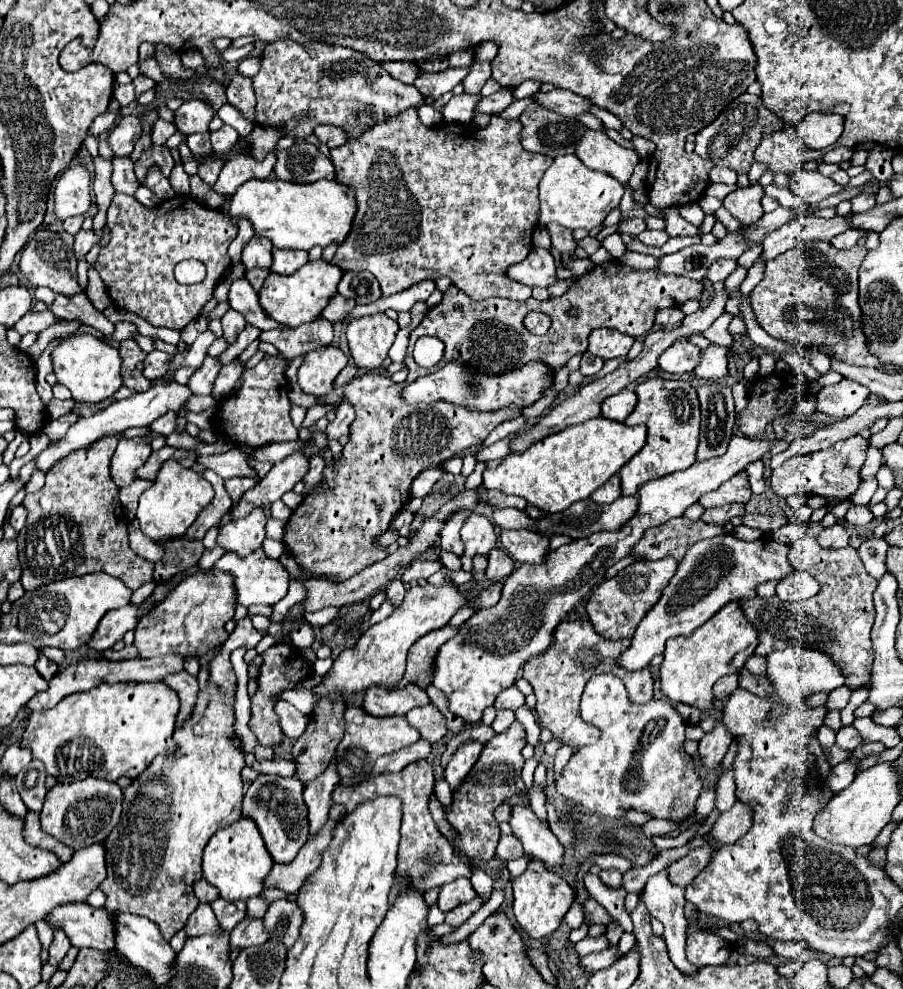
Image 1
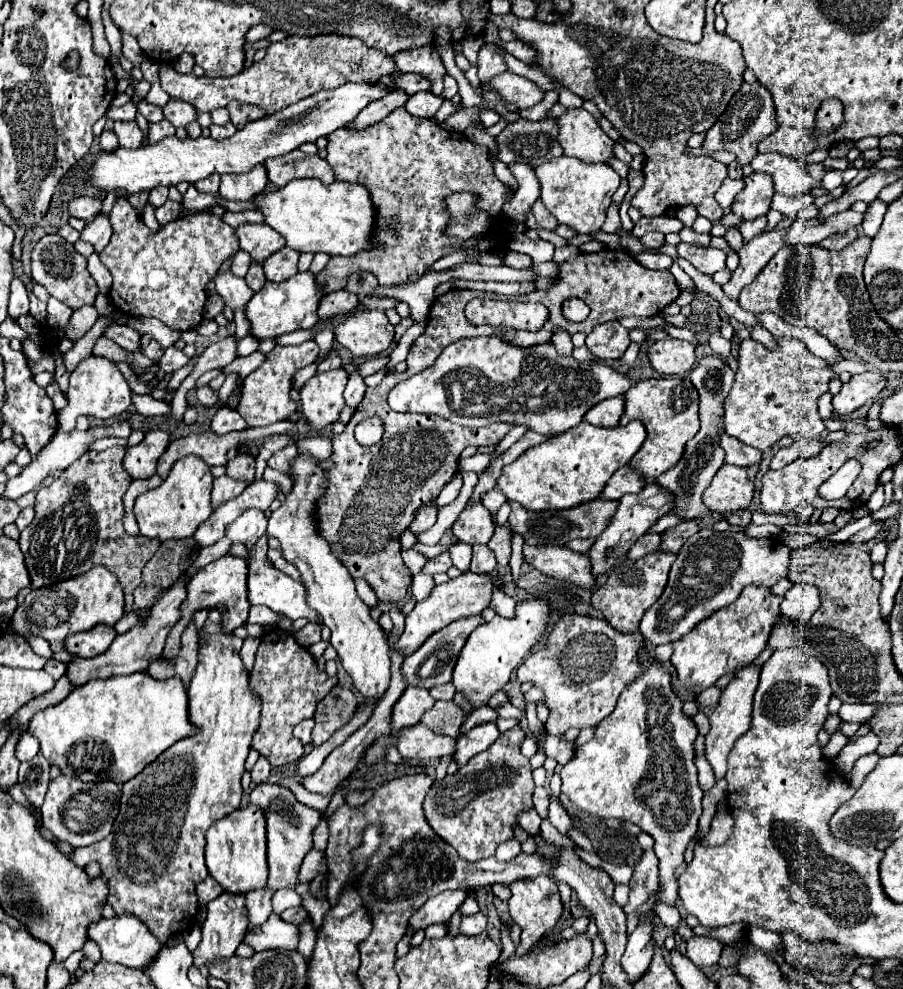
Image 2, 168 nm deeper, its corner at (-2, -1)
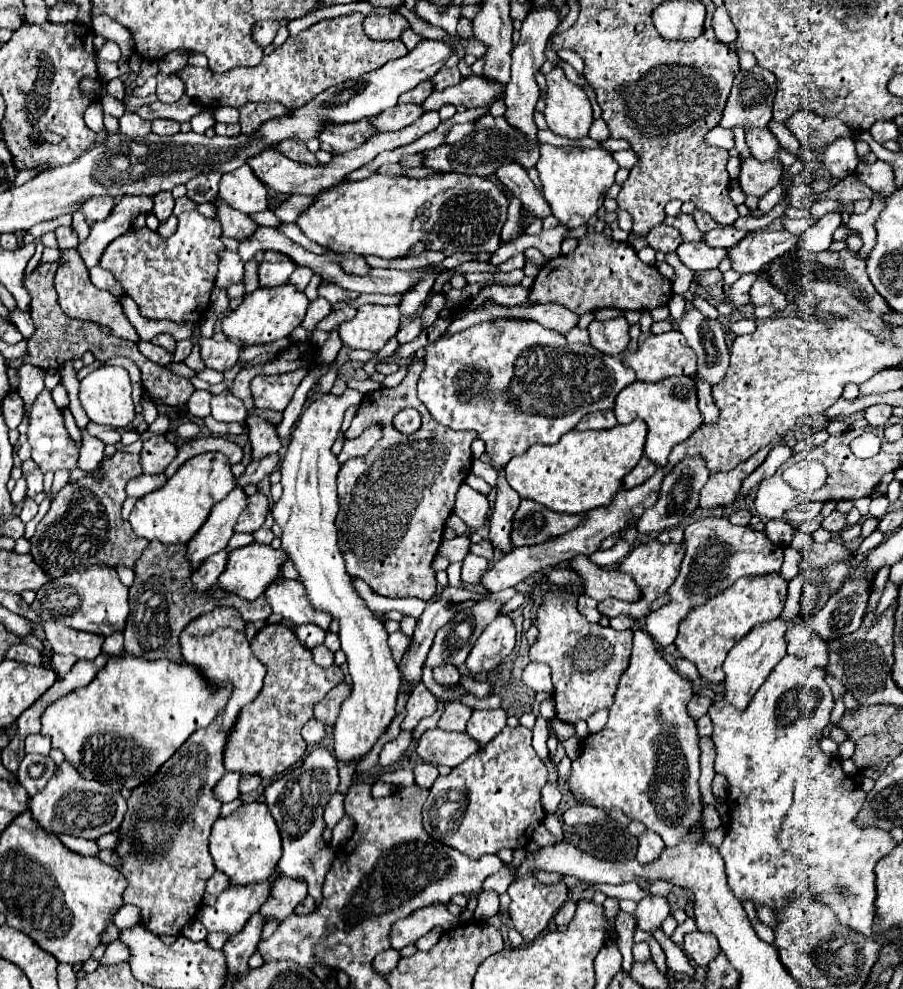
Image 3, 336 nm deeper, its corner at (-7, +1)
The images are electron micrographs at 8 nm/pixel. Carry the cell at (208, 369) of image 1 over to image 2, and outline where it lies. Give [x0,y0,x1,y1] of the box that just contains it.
[198,386,218,408]

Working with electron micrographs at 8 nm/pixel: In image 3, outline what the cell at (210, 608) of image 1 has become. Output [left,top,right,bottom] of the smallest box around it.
[219,544,287,600]

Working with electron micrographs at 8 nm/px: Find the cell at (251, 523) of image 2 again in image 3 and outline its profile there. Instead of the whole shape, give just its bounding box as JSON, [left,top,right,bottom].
[235,494,269,534]

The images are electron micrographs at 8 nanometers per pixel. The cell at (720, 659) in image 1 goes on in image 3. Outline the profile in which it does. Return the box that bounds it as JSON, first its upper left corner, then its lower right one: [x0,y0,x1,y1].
[675,574,787,684]

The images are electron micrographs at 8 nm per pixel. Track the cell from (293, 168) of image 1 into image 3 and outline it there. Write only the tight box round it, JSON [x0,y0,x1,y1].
[247,112,441,194]

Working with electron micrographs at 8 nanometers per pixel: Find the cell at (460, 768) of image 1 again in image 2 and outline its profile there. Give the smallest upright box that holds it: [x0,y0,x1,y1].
[454,722,500,766]

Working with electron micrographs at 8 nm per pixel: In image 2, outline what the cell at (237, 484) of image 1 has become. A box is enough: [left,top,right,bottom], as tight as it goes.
[226,454,256,480]

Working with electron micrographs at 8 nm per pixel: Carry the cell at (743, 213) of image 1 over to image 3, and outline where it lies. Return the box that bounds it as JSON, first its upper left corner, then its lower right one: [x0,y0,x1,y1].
[739,158,781,198]

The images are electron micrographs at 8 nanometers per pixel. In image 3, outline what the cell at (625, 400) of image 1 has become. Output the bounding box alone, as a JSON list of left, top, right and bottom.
[577,410,617,430]

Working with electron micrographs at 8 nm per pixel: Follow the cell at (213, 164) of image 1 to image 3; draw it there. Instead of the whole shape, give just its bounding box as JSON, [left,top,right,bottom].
[187,172,221,204]

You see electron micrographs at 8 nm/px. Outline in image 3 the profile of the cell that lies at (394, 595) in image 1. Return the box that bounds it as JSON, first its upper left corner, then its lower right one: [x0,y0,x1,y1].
[389,632,409,662]

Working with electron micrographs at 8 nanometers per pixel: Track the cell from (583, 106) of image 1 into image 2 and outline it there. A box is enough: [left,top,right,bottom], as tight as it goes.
[480,72,544,110]

